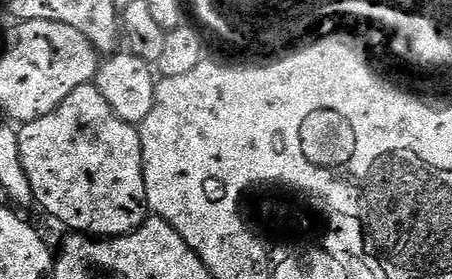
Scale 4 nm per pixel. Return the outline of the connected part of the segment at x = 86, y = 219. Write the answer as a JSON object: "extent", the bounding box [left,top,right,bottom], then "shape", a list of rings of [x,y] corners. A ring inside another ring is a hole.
{"extent":[18,84,148,238],"shape":[[[87,84],[76,88],[72,96],[64,99],[48,116],[40,116],[36,120],[25,123],[18,130],[20,136],[20,160],[24,160],[24,168],[28,172],[28,180],[32,180],[34,189],[34,201],[40,207],[43,206],[52,217],[58,222],[67,226],[67,231],[93,236],[95,238],[119,238],[130,234],[136,228],[140,228],[148,217],[146,204],[146,189],[144,188],[144,164],[142,163],[142,145],[138,135],[139,127],[132,123],[126,123],[113,110],[112,105],[104,98],[98,87],[94,84]]]}

